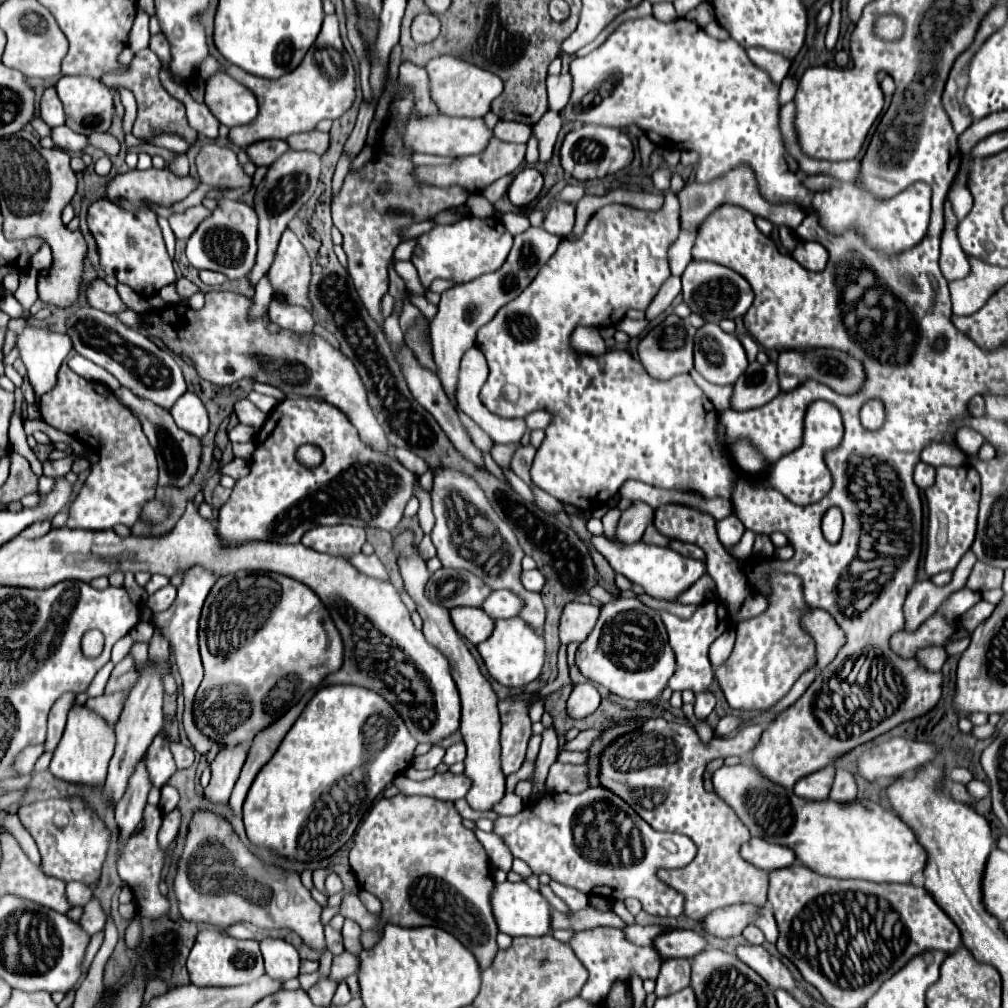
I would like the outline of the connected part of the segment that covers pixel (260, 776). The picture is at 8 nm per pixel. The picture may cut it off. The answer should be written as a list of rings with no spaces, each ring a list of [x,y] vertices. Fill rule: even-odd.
[[[357,685],[321,687],[289,729],[271,761],[257,773],[247,793],[243,803],[247,837],[255,845],[269,847],[297,861],[331,857],[353,837],[369,805],[375,803],[379,793],[383,793],[383,789],[391,785],[391,781],[403,769],[407,769],[415,747],[417,741],[411,737],[411,733],[407,733],[401,717],[377,693]]]

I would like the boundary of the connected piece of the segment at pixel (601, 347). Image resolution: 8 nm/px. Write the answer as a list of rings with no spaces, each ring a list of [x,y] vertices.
[[[577,327],[571,335],[571,349],[575,353],[589,355],[589,357],[599,357],[607,351],[605,341],[601,339],[599,331],[593,327]]]

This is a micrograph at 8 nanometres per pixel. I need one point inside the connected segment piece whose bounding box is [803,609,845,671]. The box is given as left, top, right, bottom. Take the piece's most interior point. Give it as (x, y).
(829, 637)

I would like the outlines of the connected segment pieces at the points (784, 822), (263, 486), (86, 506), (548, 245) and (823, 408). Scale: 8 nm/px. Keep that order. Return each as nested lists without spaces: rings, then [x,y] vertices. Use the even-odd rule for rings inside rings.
[[[749,763],[719,767],[713,773],[713,791],[737,813],[737,817],[749,829],[751,837],[761,837],[769,843],[793,849],[797,861],[819,875],[835,879],[871,879],[875,883],[909,883],[909,879],[925,867],[927,853],[917,843],[915,833],[901,821],[901,817],[897,817],[897,813],[885,809],[879,803],[867,799],[857,799],[851,803],[837,803],[831,799],[807,801],[803,797],[797,797],[793,789],[785,789],[769,781]]]
[[[311,397],[285,399],[271,411],[269,419],[255,437],[255,453],[251,457],[251,473],[237,481],[229,501],[219,509],[217,531],[225,543],[237,545],[243,541],[275,541],[299,543],[303,533],[317,525],[355,525],[393,531],[403,517],[407,501],[413,497],[417,475],[405,469],[389,451],[379,453],[365,445],[349,421],[349,417],[335,405]],[[301,445],[317,445],[323,451],[323,461],[317,467],[305,467],[297,461],[295,451]]]
[[[63,363],[55,387],[41,397],[41,417],[51,427],[73,435],[89,447],[97,447],[99,455],[99,461],[91,463],[91,473],[77,499],[71,503],[67,527],[91,531],[113,529],[117,523],[133,527],[143,505],[155,497],[157,489],[155,449],[149,445],[133,411],[119,403],[107,385],[79,377]]]
[[[537,227],[537,233],[521,233],[515,237],[515,245],[503,263],[501,269],[495,273],[483,275],[467,285],[457,285],[441,293],[439,313],[429,325],[431,331],[431,343],[433,343],[433,357],[437,365],[437,375],[443,383],[445,393],[455,401],[455,389],[457,389],[457,371],[459,361],[467,349],[475,345],[475,333],[481,325],[489,323],[495,313],[513,301],[537,275],[537,271],[549,261],[551,253],[555,253],[555,247],[559,245],[559,237],[547,233],[543,227]]]
[[[815,401],[809,407],[807,417],[804,418],[803,447],[785,455],[783,459],[775,463],[771,477],[769,477],[771,485],[795,505],[811,505],[811,503],[821,501],[833,487],[833,477],[823,461],[823,453],[827,449],[837,447],[841,437],[843,437],[841,413],[827,401]]]

